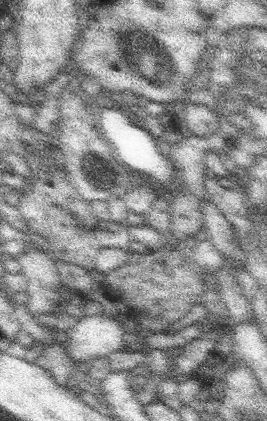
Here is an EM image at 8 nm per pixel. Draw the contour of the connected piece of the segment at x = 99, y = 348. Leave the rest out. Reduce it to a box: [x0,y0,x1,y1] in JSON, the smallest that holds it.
[62,314,128,362]

